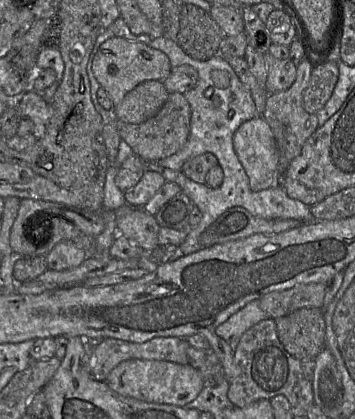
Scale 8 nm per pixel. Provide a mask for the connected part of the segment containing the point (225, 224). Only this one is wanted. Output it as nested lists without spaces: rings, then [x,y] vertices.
[[[233,207],[218,217],[200,236],[202,248],[232,240],[249,237],[257,233],[280,233],[300,226],[292,219],[264,219],[252,215],[246,209]]]

